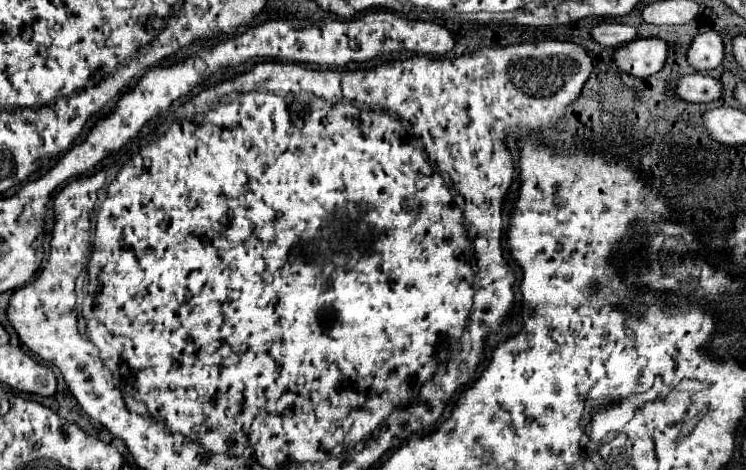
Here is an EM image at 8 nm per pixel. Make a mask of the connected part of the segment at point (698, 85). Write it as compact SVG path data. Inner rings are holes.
M687 74L677 86L679 98L687 102L717 102L723 96L723 84L707 74Z

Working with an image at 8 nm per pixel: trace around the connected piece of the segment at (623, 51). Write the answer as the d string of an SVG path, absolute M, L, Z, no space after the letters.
M637 38L615 52L615 64L637 78L647 78L665 66L669 46L663 38Z

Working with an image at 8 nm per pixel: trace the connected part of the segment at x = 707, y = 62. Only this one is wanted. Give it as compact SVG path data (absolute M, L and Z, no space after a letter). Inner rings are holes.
M715 30L695 36L687 52L687 60L695 70L713 70L723 64L723 58L725 58L723 38Z

